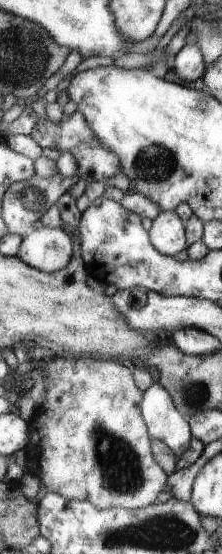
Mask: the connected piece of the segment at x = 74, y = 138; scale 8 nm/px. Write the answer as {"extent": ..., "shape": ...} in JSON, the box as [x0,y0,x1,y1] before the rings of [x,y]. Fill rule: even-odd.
{"extent":[29,110,120,186],"shape":[[[69,110],[62,115],[61,121],[49,120],[49,118],[38,119],[33,126],[29,136],[33,138],[42,148],[49,147],[59,153],[71,153],[77,161],[77,176],[70,180],[83,179],[86,184],[91,181],[102,181],[106,186],[107,182],[120,171],[120,159],[118,155],[109,148],[106,148],[102,141],[94,134],[92,127],[87,123],[85,115],[79,110]]]}

